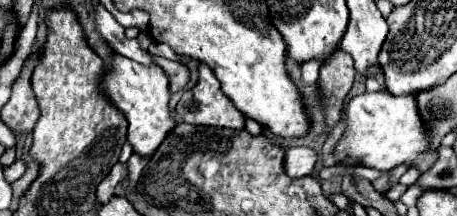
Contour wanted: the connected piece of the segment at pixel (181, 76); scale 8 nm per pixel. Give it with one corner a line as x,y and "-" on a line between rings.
152,55
152,59
156,59
156,63
164,69
164,73
168,75
168,81
170,81
170,93
176,93
180,89
186,87
186,83
190,81
190,71
186,65
178,63
178,61
170,61
170,59
164,59
164,57
158,57
158,55

